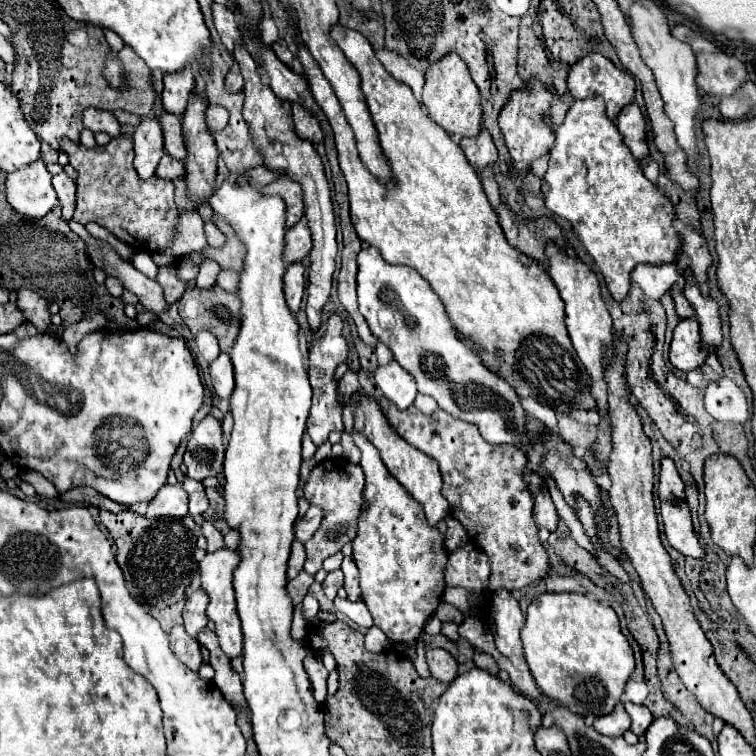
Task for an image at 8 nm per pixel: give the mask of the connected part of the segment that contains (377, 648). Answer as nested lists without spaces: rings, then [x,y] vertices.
[[[371,626],[365,634],[365,648],[371,650],[371,652],[383,652],[387,648],[389,640],[387,636],[377,628],[377,626]]]

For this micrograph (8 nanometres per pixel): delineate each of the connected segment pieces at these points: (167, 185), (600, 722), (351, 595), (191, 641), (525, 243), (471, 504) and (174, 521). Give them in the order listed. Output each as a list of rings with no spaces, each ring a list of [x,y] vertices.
[[[113,138],[105,148],[97,146],[95,150],[89,150],[85,146],[73,144],[69,140],[63,140],[63,150],[69,154],[69,164],[79,172],[77,178],[77,210],[75,220],[81,224],[95,222],[109,232],[113,232],[119,240],[133,246],[135,250],[163,250],[171,244],[173,228],[177,226],[177,206],[173,202],[173,182],[161,180],[159,176],[151,176],[151,180],[139,180],[139,174],[133,168],[133,142],[131,138]]]
[[[619,702],[611,714],[595,718],[593,728],[607,736],[623,736],[623,732],[629,730],[629,714],[625,712],[623,704]]]
[[[345,558],[343,566],[341,566],[343,574],[345,574],[345,590],[347,590],[347,600],[357,602],[361,598],[361,588],[359,588],[359,570],[353,562],[353,558]]]
[[[175,626],[171,630],[171,634],[169,634],[169,640],[171,640],[173,654],[187,668],[191,668],[193,672],[197,672],[199,666],[201,666],[201,646],[199,646],[199,642],[193,636],[189,636],[183,626]]]
[[[499,202],[495,212],[499,216],[499,224],[501,224],[509,244],[513,248],[517,248],[519,252],[523,252],[523,254],[535,258],[537,262],[541,262],[545,268],[549,266],[549,262],[543,254],[545,242],[549,238],[553,238],[561,248],[565,246],[565,238],[561,234],[561,228],[547,216],[541,216],[537,220],[521,220],[503,202]]]
[[[379,398],[379,404],[381,404],[385,416],[389,418],[391,426],[399,432],[399,436],[403,436],[417,450],[421,450],[427,456],[437,460],[441,476],[443,476],[443,496],[453,506],[451,516],[457,518],[465,526],[465,530],[467,530],[467,534],[471,534],[473,542],[489,556],[491,570],[493,570],[491,578],[489,578],[489,588],[497,590],[497,588],[505,586],[507,590],[513,592],[513,590],[533,584],[539,578],[547,578],[551,566],[549,566],[547,550],[539,542],[539,532],[533,522],[533,498],[523,480],[523,470],[527,464],[523,450],[515,448],[513,444],[487,444],[475,424],[457,420],[451,414],[443,412],[441,408],[437,408],[433,412],[433,416],[425,416],[415,406],[397,410],[395,404],[389,404],[387,398]]]
[[[101,510],[99,516],[111,538],[115,540],[117,564],[123,570],[127,588],[135,596],[135,600],[141,600],[141,604],[155,608],[165,608],[179,602],[187,594],[193,574],[197,572],[197,562],[193,560],[193,552],[197,548],[197,524],[193,516],[149,520],[131,510],[121,511],[119,514]]]

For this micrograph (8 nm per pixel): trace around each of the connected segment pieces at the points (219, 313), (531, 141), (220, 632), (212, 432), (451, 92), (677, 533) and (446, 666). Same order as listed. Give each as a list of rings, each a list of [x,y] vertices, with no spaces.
[[[195,286],[191,290],[185,290],[185,294],[177,306],[179,306],[181,318],[185,320],[185,324],[189,326],[189,330],[193,334],[197,334],[199,330],[209,330],[217,336],[221,350],[227,354],[231,352],[231,344],[235,342],[235,336],[239,334],[239,324],[241,324],[241,312],[239,312],[241,304],[239,304],[239,298],[235,294],[229,294],[221,288],[203,290],[203,288]]]
[[[531,80],[529,90],[517,90],[511,94],[511,100],[505,104],[501,116],[499,116],[499,126],[505,138],[505,144],[509,148],[509,154],[515,162],[515,168],[525,174],[527,168],[531,168],[531,164],[541,158],[543,154],[547,154],[551,150],[551,144],[555,140],[555,132],[545,124],[545,118],[549,116],[553,120],[553,124],[561,124],[569,106],[571,106],[571,96],[557,96],[553,90],[547,90],[539,80]]]
[[[221,548],[217,552],[209,552],[201,562],[199,562],[199,574],[201,574],[201,586],[209,594],[209,606],[207,606],[207,616],[209,620],[215,622],[215,634],[219,636],[221,650],[229,658],[237,658],[243,654],[243,632],[241,632],[241,620],[237,616],[237,604],[235,604],[235,594],[233,594],[233,570],[239,564],[239,552],[233,552],[229,548]]]
[[[205,416],[189,438],[185,464],[187,474],[193,480],[205,480],[207,476],[219,476],[225,460],[225,442],[221,422],[213,416]]]
[[[453,52],[449,56],[443,56],[443,60],[431,64],[425,72],[425,86],[423,86],[423,100],[427,108],[427,114],[433,122],[437,122],[443,130],[453,134],[455,138],[473,138],[481,132],[481,98],[479,98],[479,88],[475,86],[467,64],[455,56]]]
[[[663,502],[659,514],[663,518],[665,536],[667,536],[669,544],[675,550],[679,550],[681,554],[701,560],[705,556],[705,550],[703,550],[703,546],[701,546],[701,542],[693,530],[687,502],[679,502],[679,504]]]
[[[443,648],[427,650],[427,664],[431,676],[443,684],[451,684],[451,680],[457,676],[457,660]]]

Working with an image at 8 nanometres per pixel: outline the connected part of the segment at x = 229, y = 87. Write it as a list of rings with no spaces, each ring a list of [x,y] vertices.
[[[237,64],[229,70],[229,74],[225,78],[225,90],[227,92],[241,92],[243,90],[243,76],[241,76]]]

